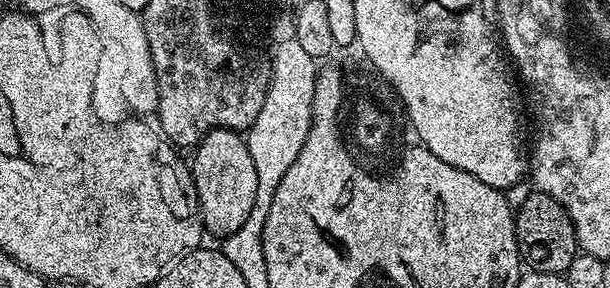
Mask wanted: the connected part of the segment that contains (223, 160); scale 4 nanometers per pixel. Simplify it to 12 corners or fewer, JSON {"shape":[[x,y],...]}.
{"shape":[[236,132],[202,138],[192,174],[202,226],[236,233],[256,164]]}

